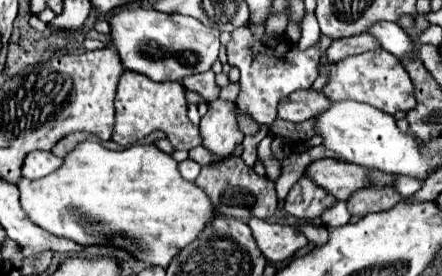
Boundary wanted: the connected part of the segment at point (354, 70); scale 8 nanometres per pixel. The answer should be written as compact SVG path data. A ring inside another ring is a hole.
M384 49L378 51L368 51L362 55L352 55L348 59L344 59L342 63L332 63L326 67L320 67L320 73L328 73L330 81L324 87L324 95L332 101L360 101L360 103L368 103L372 107L378 107L384 113L398 113L398 111L410 111L414 109L414 85L408 77L408 73L404 71L402 63L398 61L398 57L390 55Z

